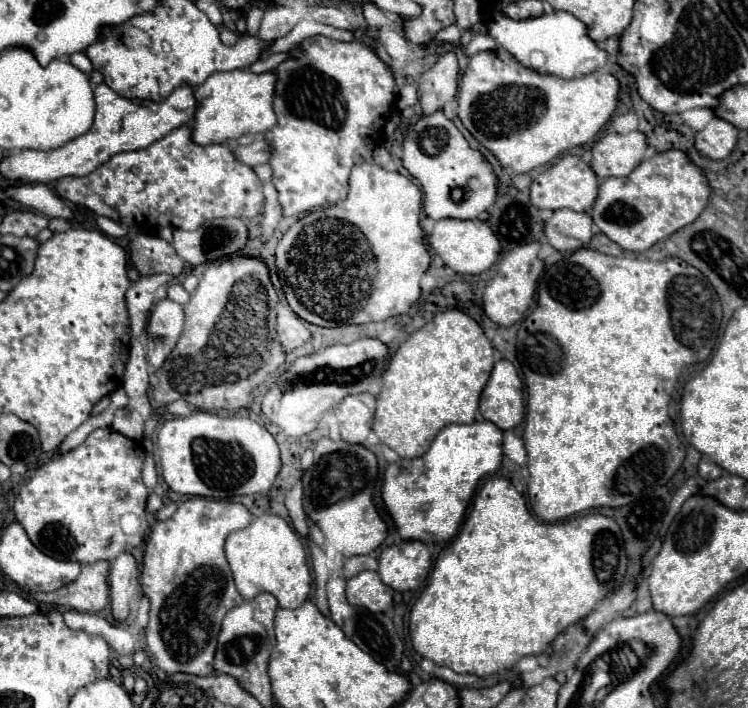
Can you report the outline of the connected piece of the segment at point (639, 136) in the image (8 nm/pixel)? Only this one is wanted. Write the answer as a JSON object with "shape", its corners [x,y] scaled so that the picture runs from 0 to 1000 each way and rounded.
{"shape":[[[844,185],[838,191],[811,188],[793,205],[793,225],[787,233],[801,253],[838,250],[860,225],[862,210],[862,191],[854,185]]]}

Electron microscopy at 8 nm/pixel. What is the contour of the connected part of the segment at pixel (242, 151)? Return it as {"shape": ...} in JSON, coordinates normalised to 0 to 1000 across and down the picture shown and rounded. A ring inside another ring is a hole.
{"shape":[[[341,196],[336,205],[311,205],[311,219],[322,225],[322,230],[338,236],[346,230],[357,230],[360,225],[360,208],[354,196]]]}

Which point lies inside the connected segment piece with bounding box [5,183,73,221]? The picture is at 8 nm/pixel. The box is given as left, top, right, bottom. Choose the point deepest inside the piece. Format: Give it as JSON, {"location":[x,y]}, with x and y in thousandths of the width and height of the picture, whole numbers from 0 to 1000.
{"location":[52,278]}

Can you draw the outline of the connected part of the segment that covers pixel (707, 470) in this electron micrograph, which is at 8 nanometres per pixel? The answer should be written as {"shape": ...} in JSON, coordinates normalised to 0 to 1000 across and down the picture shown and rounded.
{"shape":[[[937,651],[934,654],[934,674],[940,674],[943,679],[953,679],[953,677],[959,677],[961,671],[967,668],[967,662],[964,660],[959,660],[953,651]]]}

